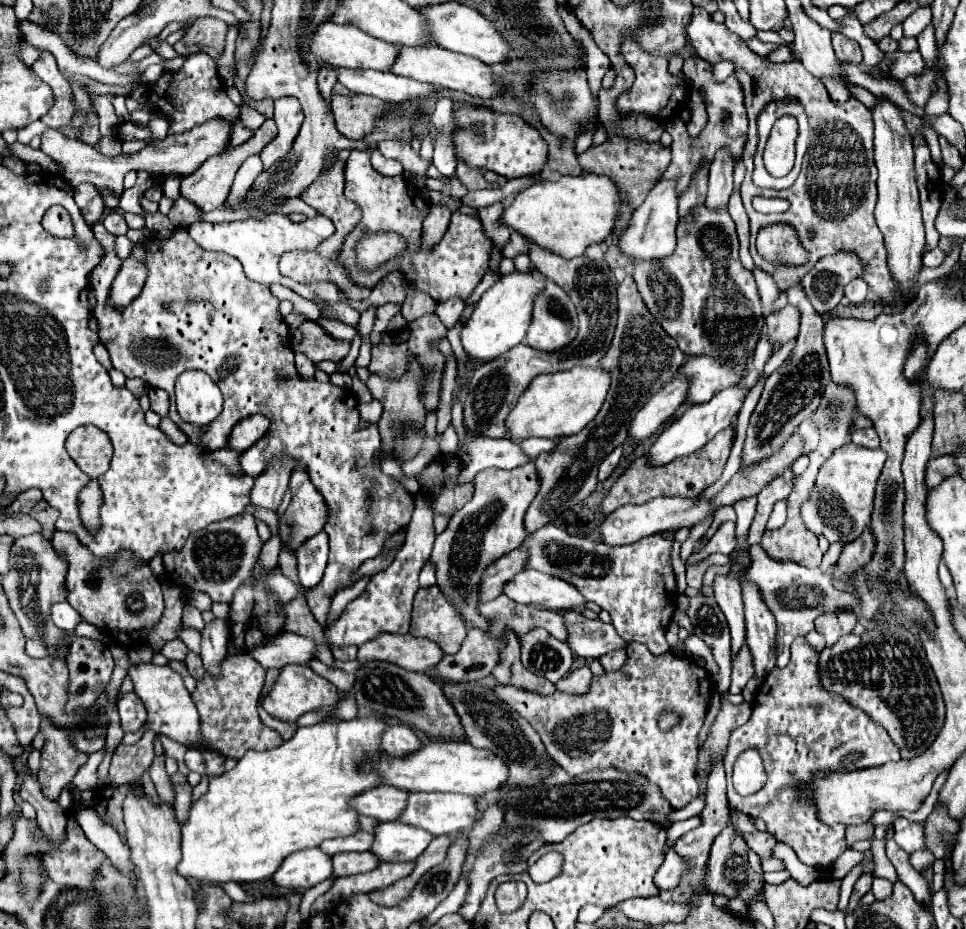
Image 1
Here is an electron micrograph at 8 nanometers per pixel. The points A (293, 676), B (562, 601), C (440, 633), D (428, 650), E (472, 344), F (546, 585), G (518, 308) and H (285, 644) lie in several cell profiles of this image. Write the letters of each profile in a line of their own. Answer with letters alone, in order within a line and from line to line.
A
B F
C
D
E G
H

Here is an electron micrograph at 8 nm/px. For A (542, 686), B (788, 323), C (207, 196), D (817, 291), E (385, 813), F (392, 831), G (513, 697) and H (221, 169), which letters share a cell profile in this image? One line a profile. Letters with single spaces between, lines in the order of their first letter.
A
B
C H
D
E
F
G

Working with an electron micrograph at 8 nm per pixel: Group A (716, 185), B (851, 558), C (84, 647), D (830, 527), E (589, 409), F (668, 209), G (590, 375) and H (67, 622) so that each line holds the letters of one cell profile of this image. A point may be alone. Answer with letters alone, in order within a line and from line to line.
A
B
C
D
E G
F
H

